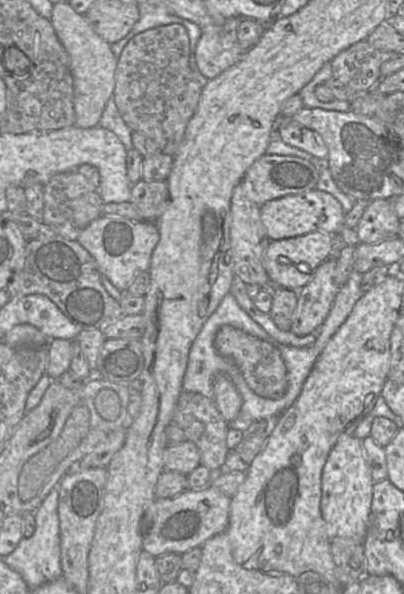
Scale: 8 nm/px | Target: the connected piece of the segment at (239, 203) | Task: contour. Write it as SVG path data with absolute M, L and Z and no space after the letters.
M242 181L234 188L232 194L231 214L230 239L234 274L247 285L256 284L262 289L274 289L264 266L264 255L271 240L261 221L261 206L247 197Z

